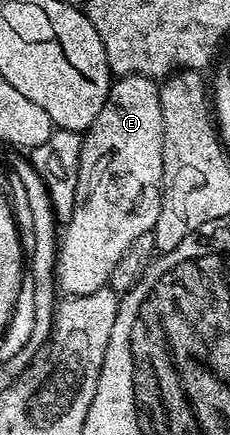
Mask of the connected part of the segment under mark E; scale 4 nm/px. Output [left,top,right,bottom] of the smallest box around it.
[56,74,164,296]

